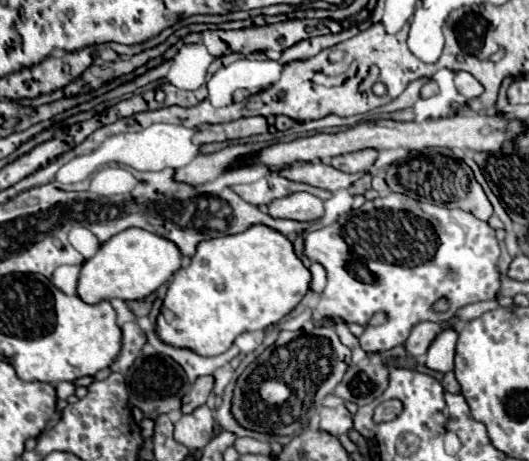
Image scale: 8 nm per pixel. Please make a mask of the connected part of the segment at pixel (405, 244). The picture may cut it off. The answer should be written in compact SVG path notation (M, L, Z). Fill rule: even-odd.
M391 192L387 196L375 198L371 202L365 202L359 210L341 214L333 224L307 232L303 238L303 252L311 262L317 262L327 270L327 286L319 298L317 312L323 318L341 318L345 322L363 326L359 344L365 352L379 352L399 346L405 342L417 322L451 320L461 306L481 300L493 300L499 292L499 244L495 238L495 230L487 222L461 210L459 228L453 230L453 224L445 224L441 228L433 216L423 212L417 200L403 194ZM439 298L447 298L451 302L449 310L443 314L431 308L431 304ZM375 312L387 312L387 322L381 326L371 326L369 320Z

